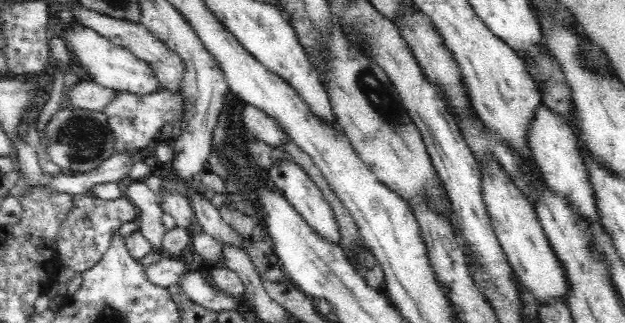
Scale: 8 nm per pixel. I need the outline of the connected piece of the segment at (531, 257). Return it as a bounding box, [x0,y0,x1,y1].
[478,161,569,305]

